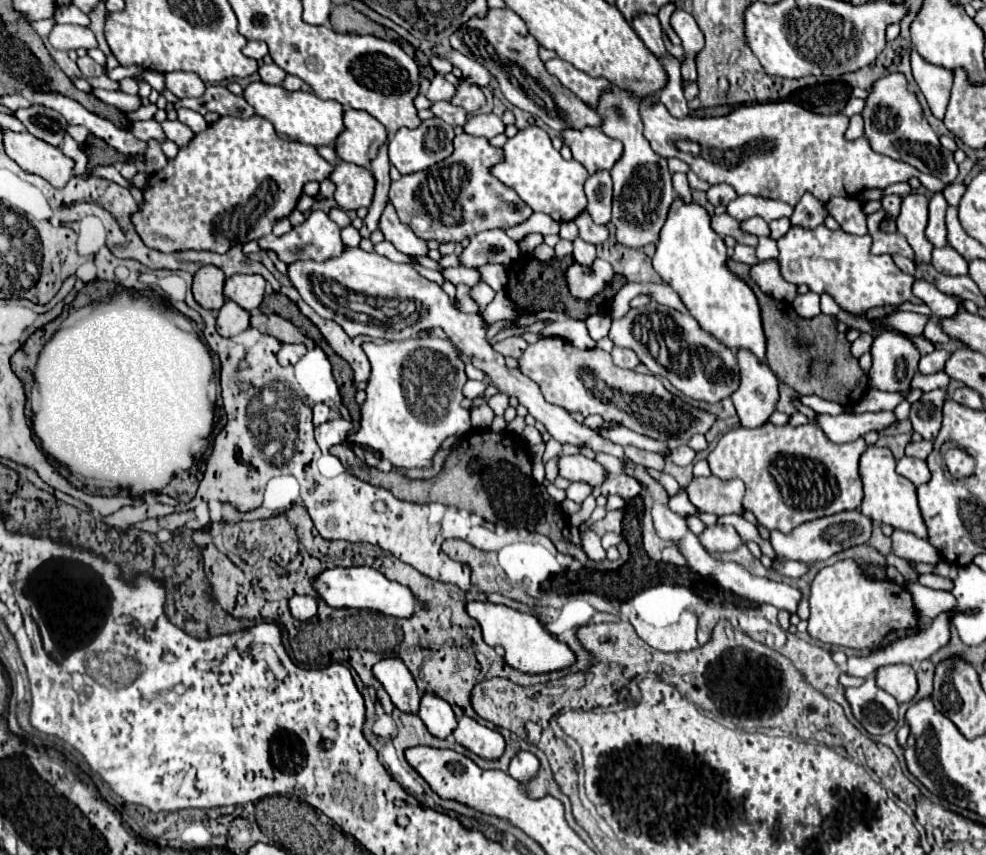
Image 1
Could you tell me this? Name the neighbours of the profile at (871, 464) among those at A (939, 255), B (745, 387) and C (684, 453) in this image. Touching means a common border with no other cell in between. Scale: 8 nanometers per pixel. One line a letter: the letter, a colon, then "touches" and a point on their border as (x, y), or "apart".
A: apart
B: apart
C: apart

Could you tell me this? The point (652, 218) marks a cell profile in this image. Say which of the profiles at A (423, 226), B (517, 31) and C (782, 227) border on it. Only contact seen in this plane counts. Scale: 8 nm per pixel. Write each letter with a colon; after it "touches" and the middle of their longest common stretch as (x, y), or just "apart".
A: apart
B: touches (600, 116)
C: apart

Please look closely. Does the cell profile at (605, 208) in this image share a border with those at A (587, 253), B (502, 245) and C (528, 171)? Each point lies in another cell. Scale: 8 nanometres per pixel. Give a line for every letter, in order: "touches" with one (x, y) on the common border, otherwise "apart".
A: apart
B: apart
C: touches (585, 192)

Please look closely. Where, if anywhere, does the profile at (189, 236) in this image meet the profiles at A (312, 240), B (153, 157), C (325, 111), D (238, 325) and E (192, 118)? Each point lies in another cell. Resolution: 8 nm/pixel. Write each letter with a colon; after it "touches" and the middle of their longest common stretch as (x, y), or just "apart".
A: touches (265, 237)
B: touches (162, 169)
C: touches (282, 137)
D: apart
E: touches (203, 130)

